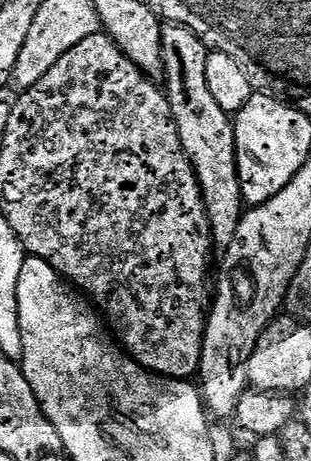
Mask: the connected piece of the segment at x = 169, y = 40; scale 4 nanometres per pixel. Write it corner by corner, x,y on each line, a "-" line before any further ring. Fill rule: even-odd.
169,24
162,33
165,50
172,49
176,65
180,68
180,90
171,98
176,129
180,132
180,142
196,170
200,193
204,196
204,206
208,212
208,227
213,238
221,243
232,240
238,231
240,218
246,212
242,192
242,173
236,170
236,131
233,118
210,95
210,83
206,81
206,59
209,48
203,39
194,35
185,25

